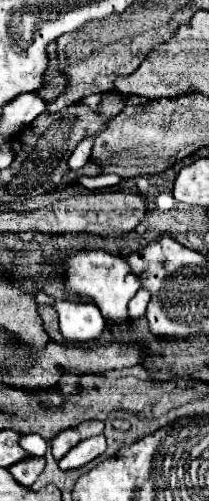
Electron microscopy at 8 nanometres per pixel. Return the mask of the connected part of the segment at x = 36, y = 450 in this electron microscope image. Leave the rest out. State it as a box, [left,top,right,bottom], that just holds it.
[22,434,46,456]

